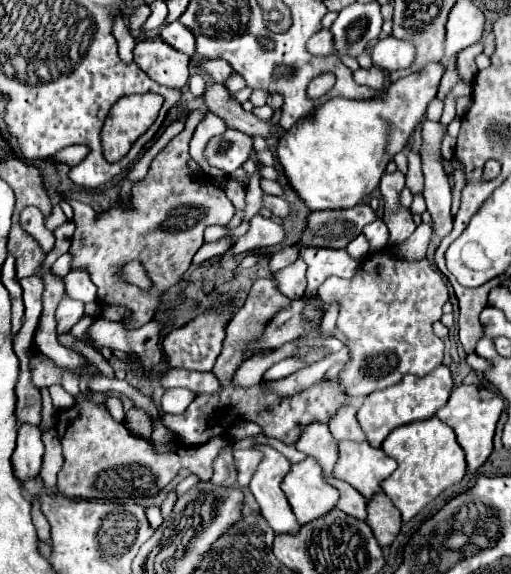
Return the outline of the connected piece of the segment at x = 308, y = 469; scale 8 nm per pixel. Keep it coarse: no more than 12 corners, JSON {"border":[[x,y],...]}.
{"border":[[312,457],[282,481],[300,525],[326,515],[340,491]]}

